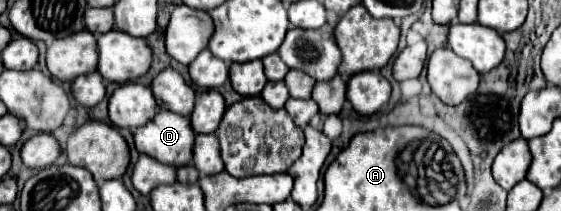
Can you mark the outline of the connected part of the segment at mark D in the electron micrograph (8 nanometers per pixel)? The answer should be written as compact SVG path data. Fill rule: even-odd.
M160 110L152 120L134 132L134 144L138 152L178 168L192 162L194 132L186 116Z

